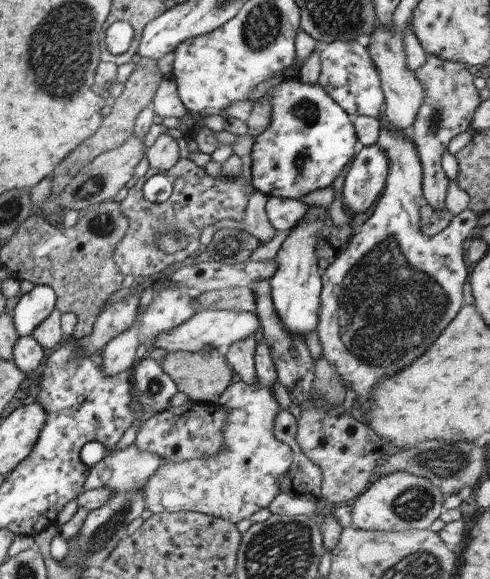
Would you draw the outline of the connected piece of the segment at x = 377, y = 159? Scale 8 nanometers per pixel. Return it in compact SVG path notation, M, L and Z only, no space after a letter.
M379 145L363 146L345 175L341 200L349 216L367 211L386 183L389 161Z

